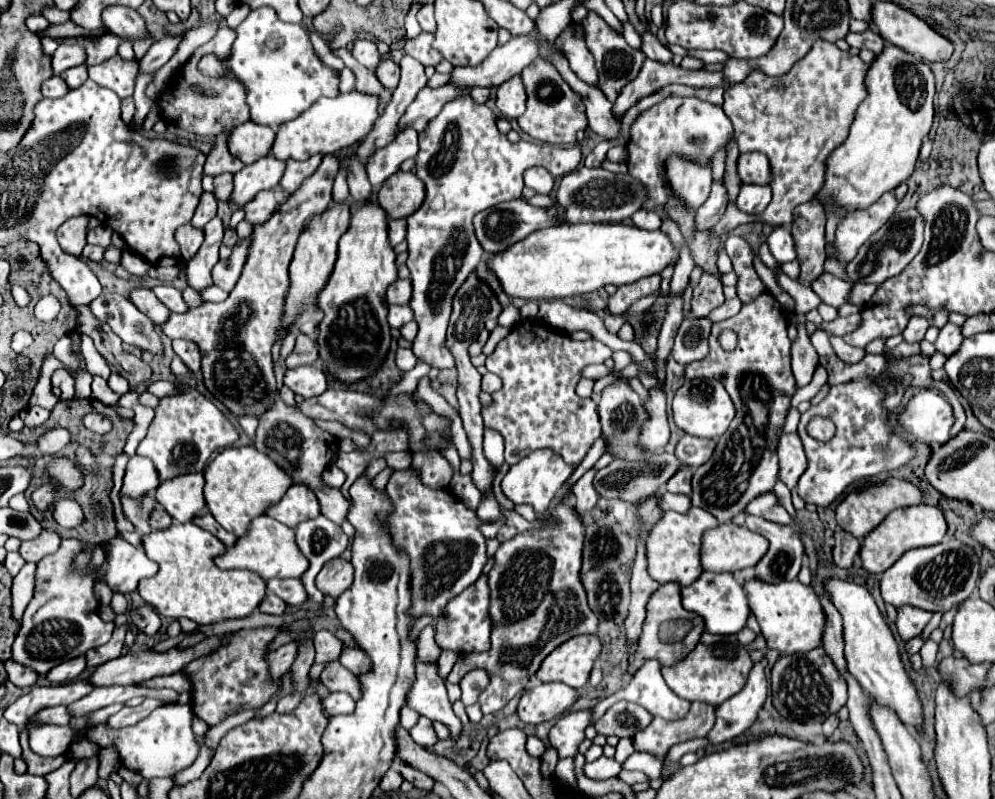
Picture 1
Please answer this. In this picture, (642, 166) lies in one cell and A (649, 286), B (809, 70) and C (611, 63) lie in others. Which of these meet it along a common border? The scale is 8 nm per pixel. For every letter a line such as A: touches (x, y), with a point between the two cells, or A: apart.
A: apart
B: touches (729, 119)
C: apart

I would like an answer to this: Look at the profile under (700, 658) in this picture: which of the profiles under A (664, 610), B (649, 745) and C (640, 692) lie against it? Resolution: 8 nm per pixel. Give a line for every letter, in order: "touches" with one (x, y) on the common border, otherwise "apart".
A: touches (686, 654)
B: touches (704, 703)
C: touches (672, 689)

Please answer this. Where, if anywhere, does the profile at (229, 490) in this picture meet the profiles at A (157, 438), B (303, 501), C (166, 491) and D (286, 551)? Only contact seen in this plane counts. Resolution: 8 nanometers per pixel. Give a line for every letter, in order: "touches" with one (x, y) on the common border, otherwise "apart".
A: touches (213, 456)
B: touches (279, 499)
C: touches (203, 490)
D: touches (250, 524)

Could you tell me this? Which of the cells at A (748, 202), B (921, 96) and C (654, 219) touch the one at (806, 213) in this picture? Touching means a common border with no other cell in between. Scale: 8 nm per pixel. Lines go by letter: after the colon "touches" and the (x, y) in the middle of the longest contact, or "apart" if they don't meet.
A: apart
B: touches (820, 203)
C: apart

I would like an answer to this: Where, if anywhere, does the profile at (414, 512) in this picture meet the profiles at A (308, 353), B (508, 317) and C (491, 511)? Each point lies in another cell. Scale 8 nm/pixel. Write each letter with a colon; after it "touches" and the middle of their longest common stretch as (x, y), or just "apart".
A: apart
B: apart
C: touches (479, 516)

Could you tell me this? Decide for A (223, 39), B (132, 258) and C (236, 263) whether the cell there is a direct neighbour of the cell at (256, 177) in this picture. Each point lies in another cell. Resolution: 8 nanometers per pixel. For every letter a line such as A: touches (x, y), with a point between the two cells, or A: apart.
A: apart
B: apart
C: apart

